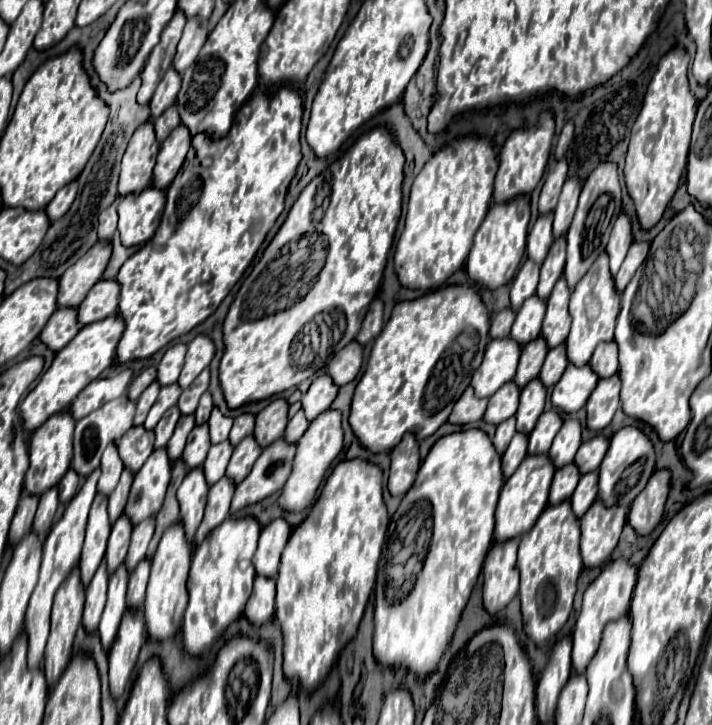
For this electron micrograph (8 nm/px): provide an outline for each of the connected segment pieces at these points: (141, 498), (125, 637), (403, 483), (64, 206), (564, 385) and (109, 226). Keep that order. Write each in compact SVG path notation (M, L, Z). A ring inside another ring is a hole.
M155 449L141 471L135 475L125 507L125 515L133 525L141 523L141 519L155 517L161 509L171 479L171 467L173 463L167 457L167 449Z
M127 611L109 651L109 691L113 699L123 695L145 639L145 621L141 611Z
M407 433L403 441L391 451L391 473L389 473L389 493L391 495L405 495L419 471L421 457L419 457L419 445L415 441L413 433Z
M73 181L73 183L65 185L65 187L53 197L53 201L47 205L45 213L49 215L49 219L51 219L51 221L61 219L61 215L65 215L65 213L69 211L69 207L71 207L75 195L77 195L77 183Z
M569 365L561 377L561 381L555 385L551 403L565 413L577 413L589 399L591 391L595 389L599 377L597 373L585 365L585 367L575 367Z
M117 201L99 215L99 239L101 241L111 241L113 233L117 231Z

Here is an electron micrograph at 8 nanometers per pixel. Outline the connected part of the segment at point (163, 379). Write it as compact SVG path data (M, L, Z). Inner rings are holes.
M177 343L165 351L165 355L157 367L157 381L161 387L177 383L183 361L185 361L185 353L187 353L187 347L183 343Z

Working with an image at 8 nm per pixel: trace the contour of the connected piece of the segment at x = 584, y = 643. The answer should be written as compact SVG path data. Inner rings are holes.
M617 559L617 561L611 561L609 565L605 565L601 575L587 587L587 591L583 595L583 607L581 607L581 613L575 623L575 631L573 631L573 669L577 673L585 673L585 667L597 653L605 625L609 621L625 617L629 613L631 595L633 595L633 589L637 583L635 573L637 571L629 565L627 559Z

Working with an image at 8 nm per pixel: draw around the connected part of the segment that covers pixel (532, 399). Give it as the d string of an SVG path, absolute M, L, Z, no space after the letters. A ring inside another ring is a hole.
M533 379L523 391L521 391L521 403L517 411L517 431L523 435L529 435L543 413L547 391L539 379Z

